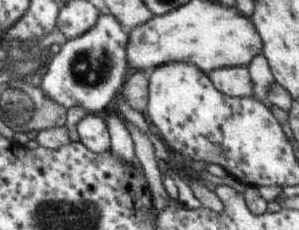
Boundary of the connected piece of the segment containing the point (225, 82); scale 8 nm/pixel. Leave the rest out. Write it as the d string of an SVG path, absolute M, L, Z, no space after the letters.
M222 67L208 73L212 83L222 94L230 97L252 97L251 80L246 67Z

